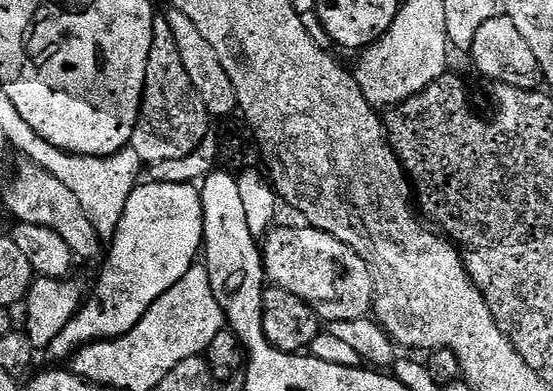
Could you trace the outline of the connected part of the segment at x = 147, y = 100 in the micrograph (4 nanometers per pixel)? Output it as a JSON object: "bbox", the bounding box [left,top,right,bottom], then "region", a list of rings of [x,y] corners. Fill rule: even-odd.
{"bbox":[129,18,209,166],"region":[[[166,18],[156,19],[153,46],[149,46],[149,62],[145,66],[139,121],[129,146],[139,161],[147,166],[173,158],[185,158],[185,154],[193,153],[209,133],[207,123],[209,117],[205,102],[201,102],[197,90],[193,90],[193,82],[189,82],[189,74],[181,62],[181,50],[177,50],[177,42],[173,40],[173,30],[169,28]]]}

